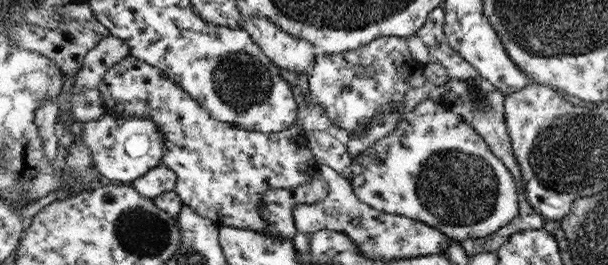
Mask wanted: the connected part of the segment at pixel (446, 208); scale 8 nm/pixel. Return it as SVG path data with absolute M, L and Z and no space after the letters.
M424 100L401 118L398 126L383 139L352 159L353 191L377 211L408 216L429 224L455 241L484 238L508 225L519 213L519 185L508 166L491 150L476 128L456 112L441 108L433 100Z

